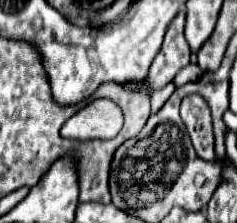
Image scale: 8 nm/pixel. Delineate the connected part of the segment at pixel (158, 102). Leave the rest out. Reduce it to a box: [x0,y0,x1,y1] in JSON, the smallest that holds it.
[151,83,175,113]

